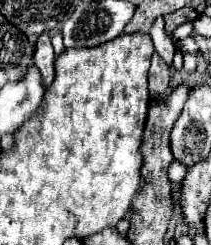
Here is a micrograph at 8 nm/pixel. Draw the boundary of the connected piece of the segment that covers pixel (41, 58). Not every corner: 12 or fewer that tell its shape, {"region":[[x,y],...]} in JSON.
{"region":[[50,35],[38,37],[34,65],[42,75],[44,87],[54,81],[56,55]]}

